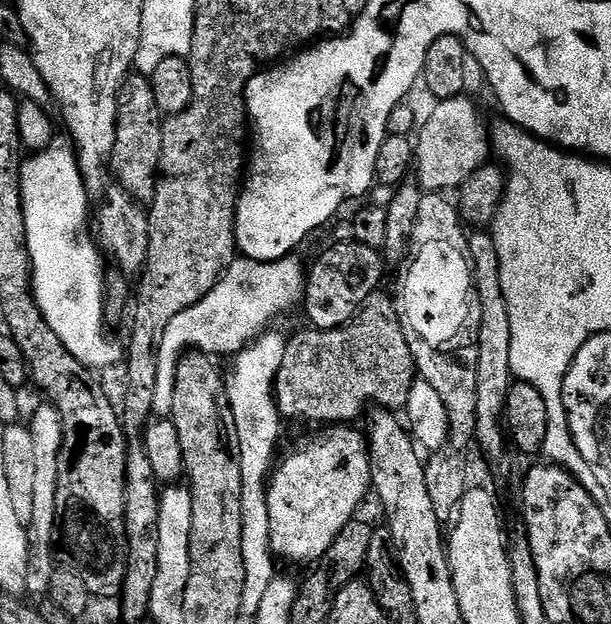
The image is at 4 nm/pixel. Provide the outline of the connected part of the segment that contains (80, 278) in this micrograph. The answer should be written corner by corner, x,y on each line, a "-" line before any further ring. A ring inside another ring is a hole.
53,144
25,157
22,188
36,301
69,352
82,365
100,372
103,366
112,366
119,358
121,361
122,346
111,342
104,331
106,266
100,263
102,254
90,233
90,199
75,149

